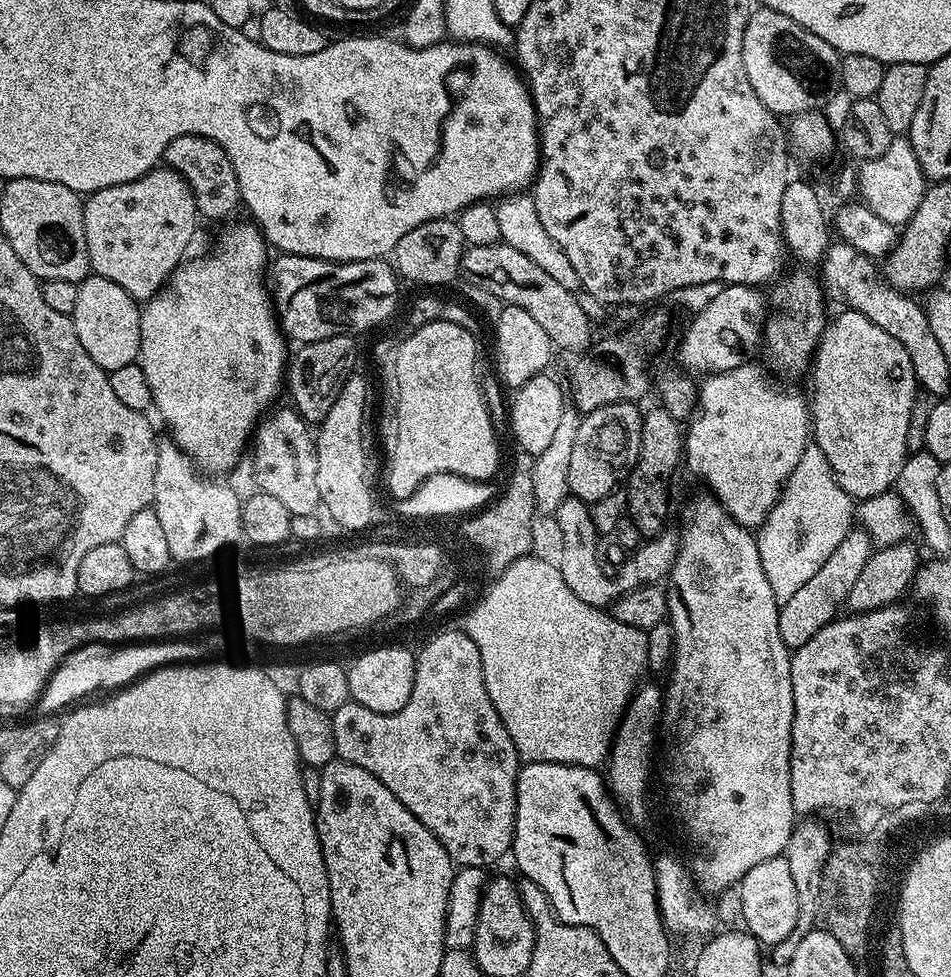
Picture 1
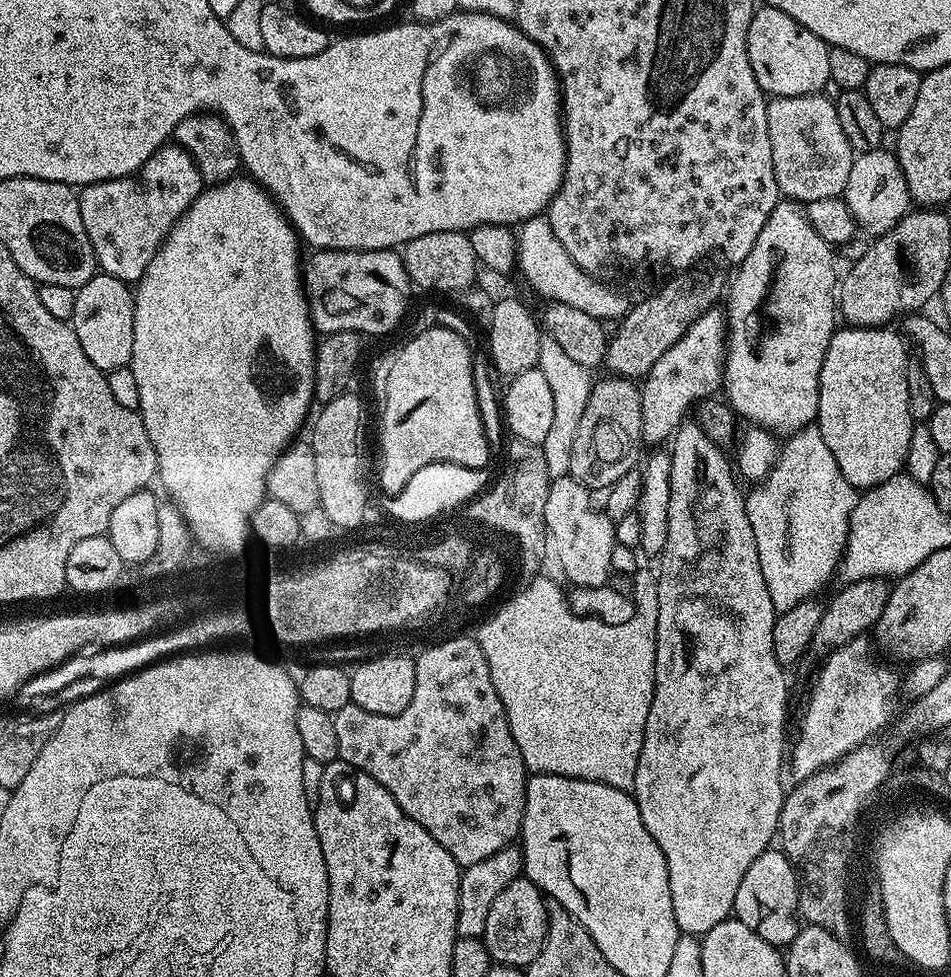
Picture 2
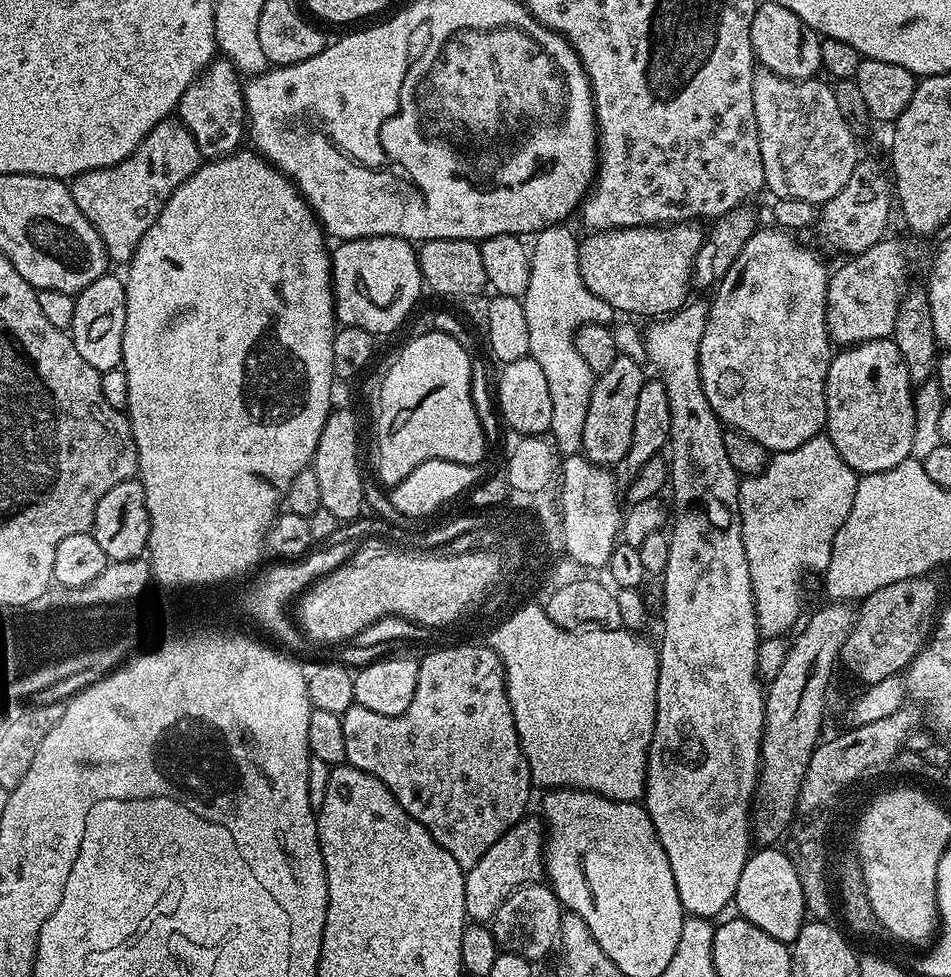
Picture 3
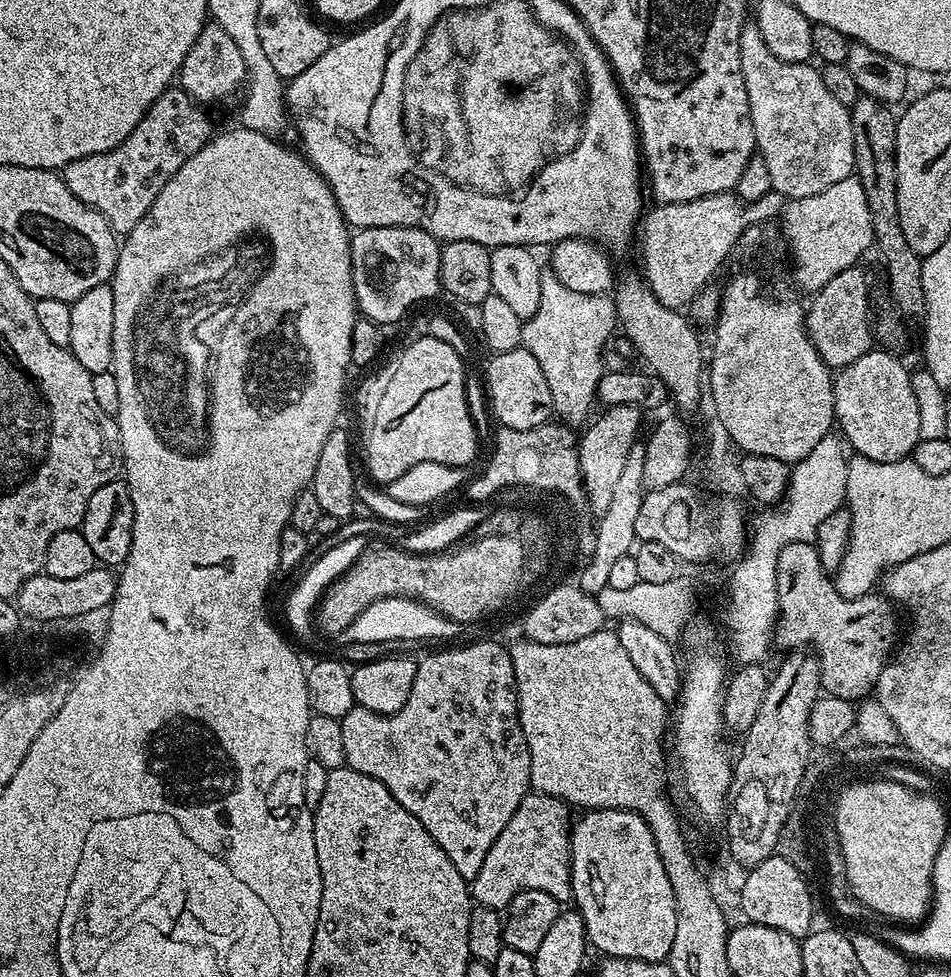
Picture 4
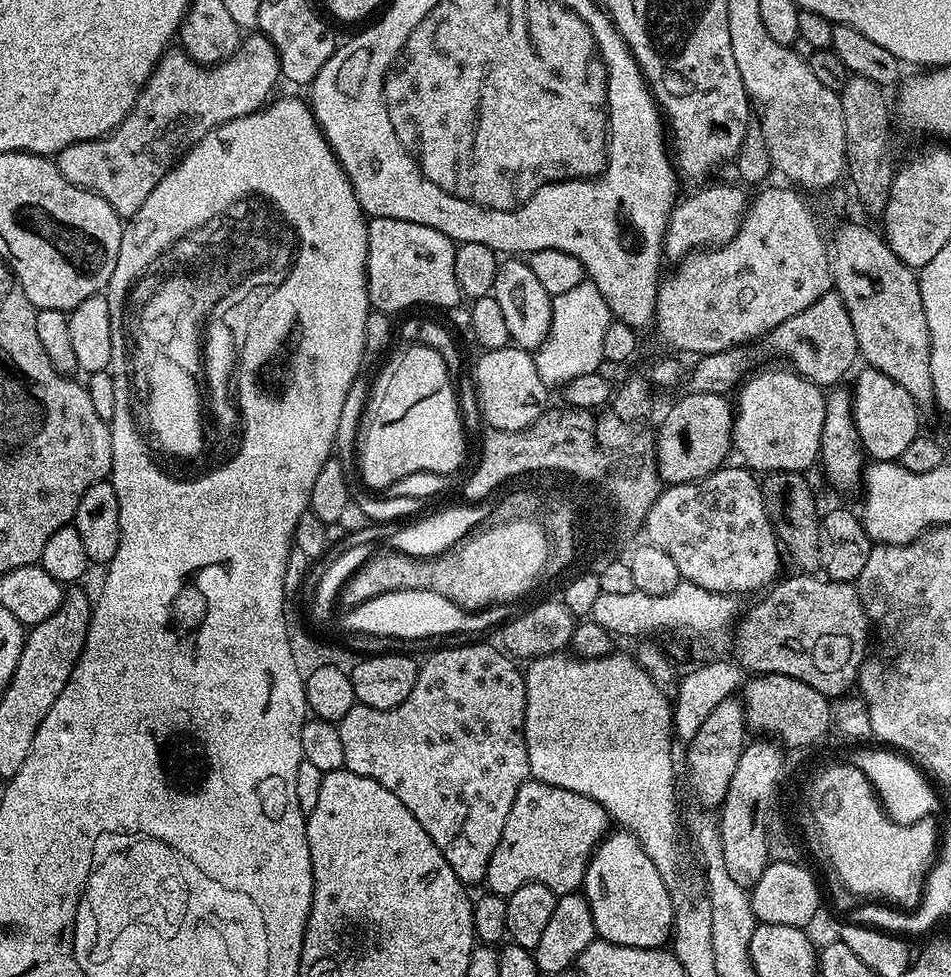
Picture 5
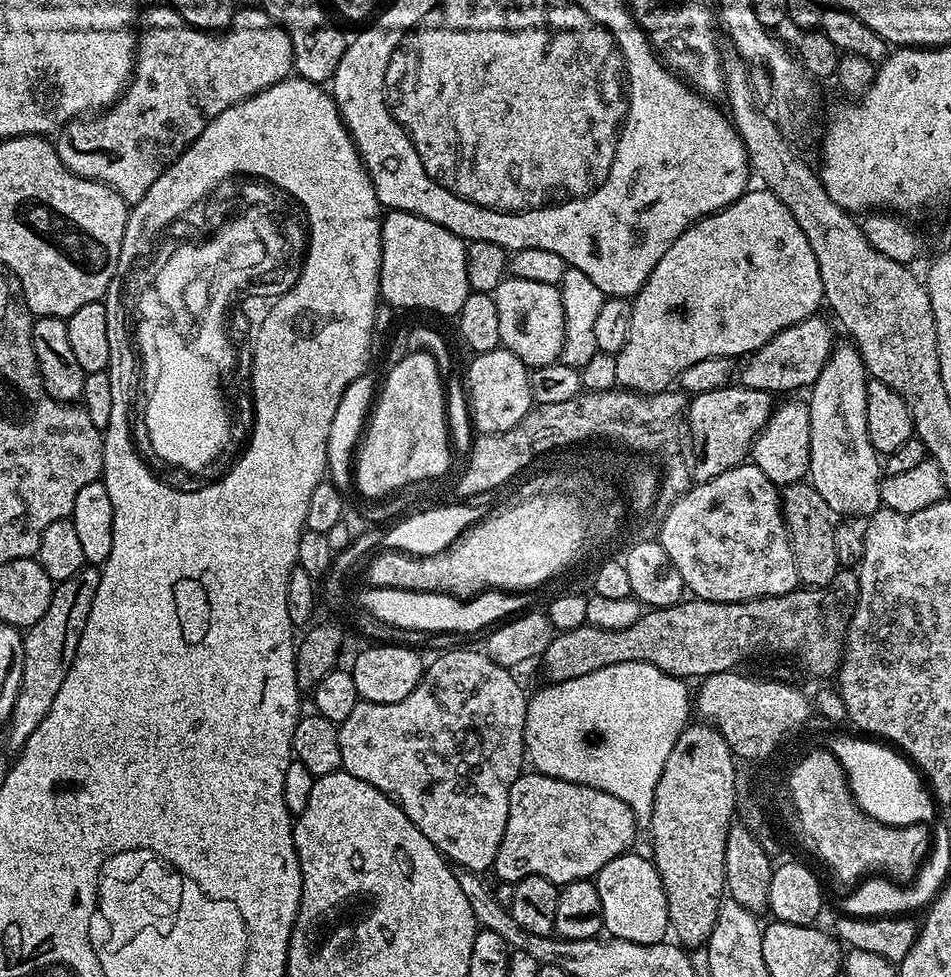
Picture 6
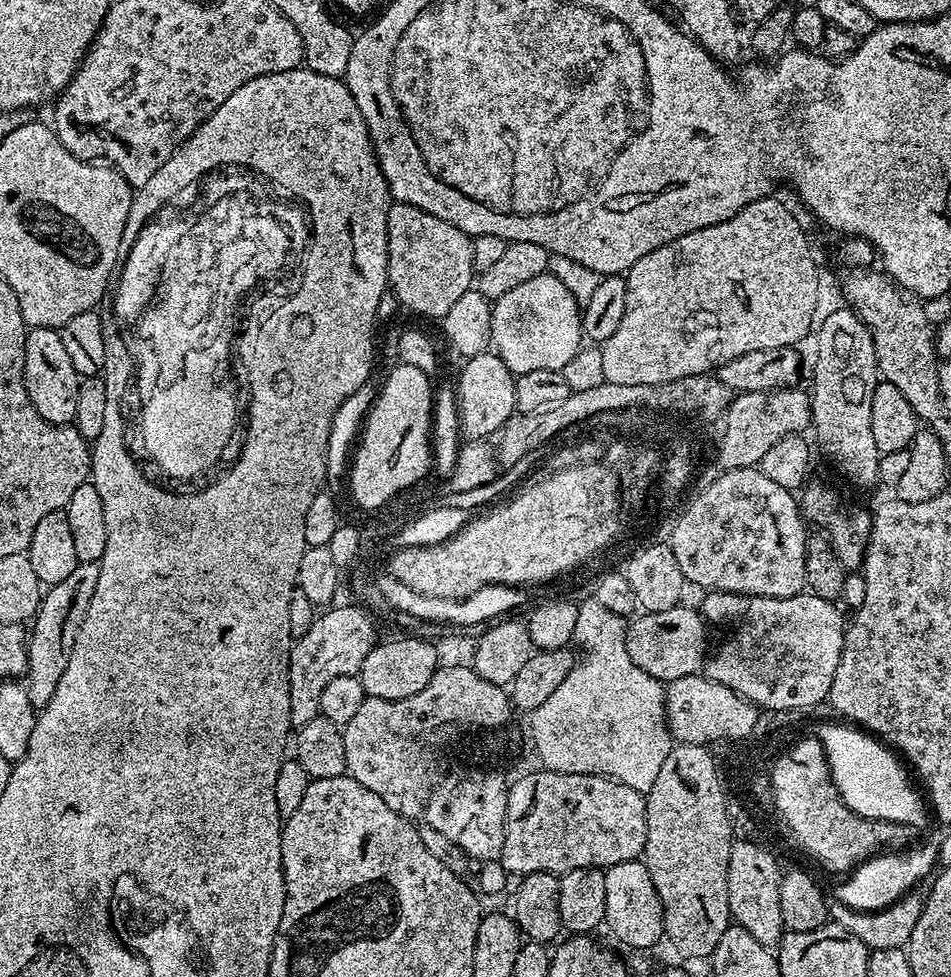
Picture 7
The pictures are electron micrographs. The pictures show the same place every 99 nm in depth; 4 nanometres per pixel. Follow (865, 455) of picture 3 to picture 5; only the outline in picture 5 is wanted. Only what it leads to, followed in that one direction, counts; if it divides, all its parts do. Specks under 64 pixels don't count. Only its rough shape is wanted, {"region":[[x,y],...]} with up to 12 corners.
{"region":[[877,368],[850,388],[865,453],[899,461],[921,409]]}

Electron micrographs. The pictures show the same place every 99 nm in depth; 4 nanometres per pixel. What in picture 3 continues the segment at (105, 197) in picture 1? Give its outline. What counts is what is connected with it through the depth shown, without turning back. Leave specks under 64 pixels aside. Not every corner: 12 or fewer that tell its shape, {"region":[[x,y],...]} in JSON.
{"region":[[178,118],[122,162],[72,177],[78,210],[127,266],[200,168]]}

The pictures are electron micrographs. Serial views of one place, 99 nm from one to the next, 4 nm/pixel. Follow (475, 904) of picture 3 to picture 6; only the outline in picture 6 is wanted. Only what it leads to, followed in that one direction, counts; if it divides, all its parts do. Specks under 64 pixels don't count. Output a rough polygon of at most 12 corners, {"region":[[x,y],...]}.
{"region":[[528,770],[494,873],[591,881],[633,847],[622,798]]}

